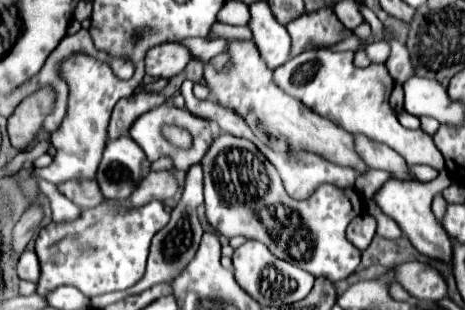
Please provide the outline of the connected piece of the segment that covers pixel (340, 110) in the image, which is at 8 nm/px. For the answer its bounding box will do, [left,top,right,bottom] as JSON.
[273,52,445,171]

